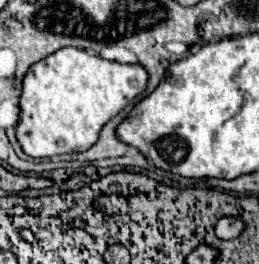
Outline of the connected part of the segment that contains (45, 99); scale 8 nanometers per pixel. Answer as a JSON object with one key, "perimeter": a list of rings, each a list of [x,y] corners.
{"perimeter":[[[65,47],[57,53],[49,55],[47,59],[41,59],[35,63],[23,81],[23,95],[21,95],[21,121],[17,125],[17,139],[23,147],[23,151],[29,157],[43,159],[53,155],[65,155],[65,153],[83,153],[91,149],[97,139],[99,131],[105,127],[107,121],[111,121],[121,109],[125,109],[137,95],[141,95],[147,87],[147,71],[143,65],[123,65],[115,61],[105,61],[97,55],[89,55],[83,49]]]}

